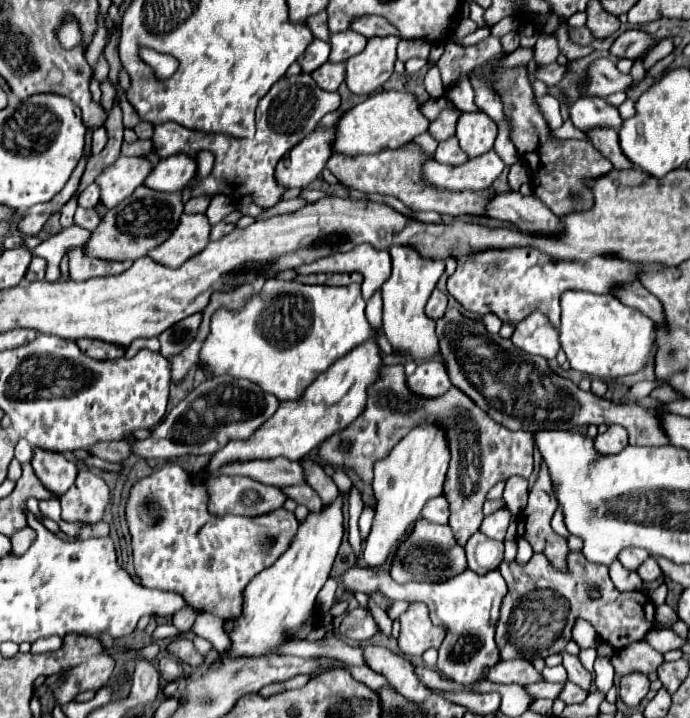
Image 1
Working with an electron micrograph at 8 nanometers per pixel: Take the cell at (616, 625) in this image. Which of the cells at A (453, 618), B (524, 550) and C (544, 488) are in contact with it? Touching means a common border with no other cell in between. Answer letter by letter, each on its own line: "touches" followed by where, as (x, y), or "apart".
A: touches (498, 613)
B: touches (526, 562)
C: touches (552, 561)

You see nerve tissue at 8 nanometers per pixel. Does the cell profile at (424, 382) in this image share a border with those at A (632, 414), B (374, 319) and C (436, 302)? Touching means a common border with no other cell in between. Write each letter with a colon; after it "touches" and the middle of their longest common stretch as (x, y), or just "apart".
A: touches (446, 370)
B: apart
C: apart

